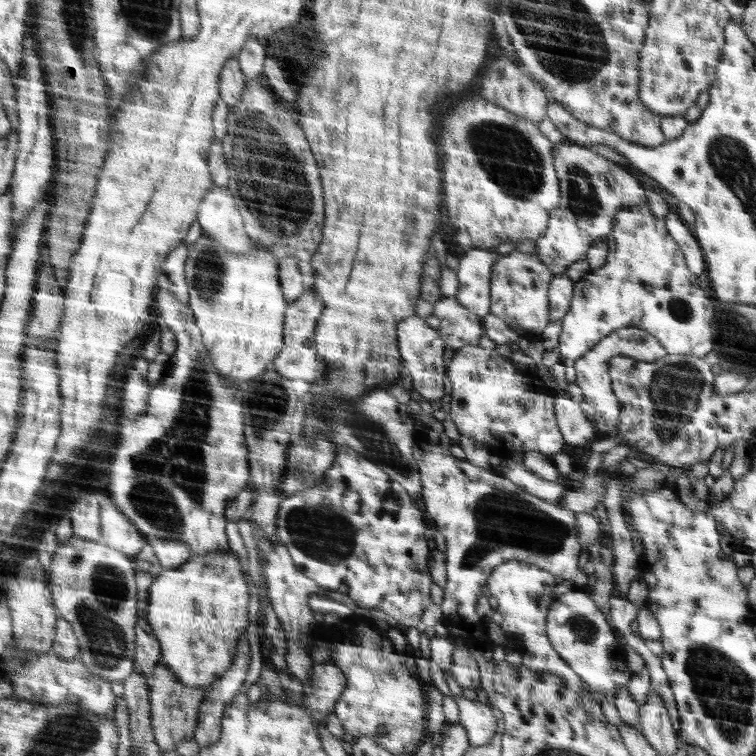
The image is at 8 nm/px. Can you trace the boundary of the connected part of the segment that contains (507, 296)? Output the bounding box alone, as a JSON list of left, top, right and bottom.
[491,250,554,334]

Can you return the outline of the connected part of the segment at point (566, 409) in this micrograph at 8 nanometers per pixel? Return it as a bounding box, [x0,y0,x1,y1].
[555,392,598,447]

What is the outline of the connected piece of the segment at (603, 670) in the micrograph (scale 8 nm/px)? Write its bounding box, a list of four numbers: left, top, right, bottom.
[546,590,632,698]

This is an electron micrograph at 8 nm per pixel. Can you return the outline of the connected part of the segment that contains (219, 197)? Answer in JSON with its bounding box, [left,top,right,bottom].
[198,186,253,254]

